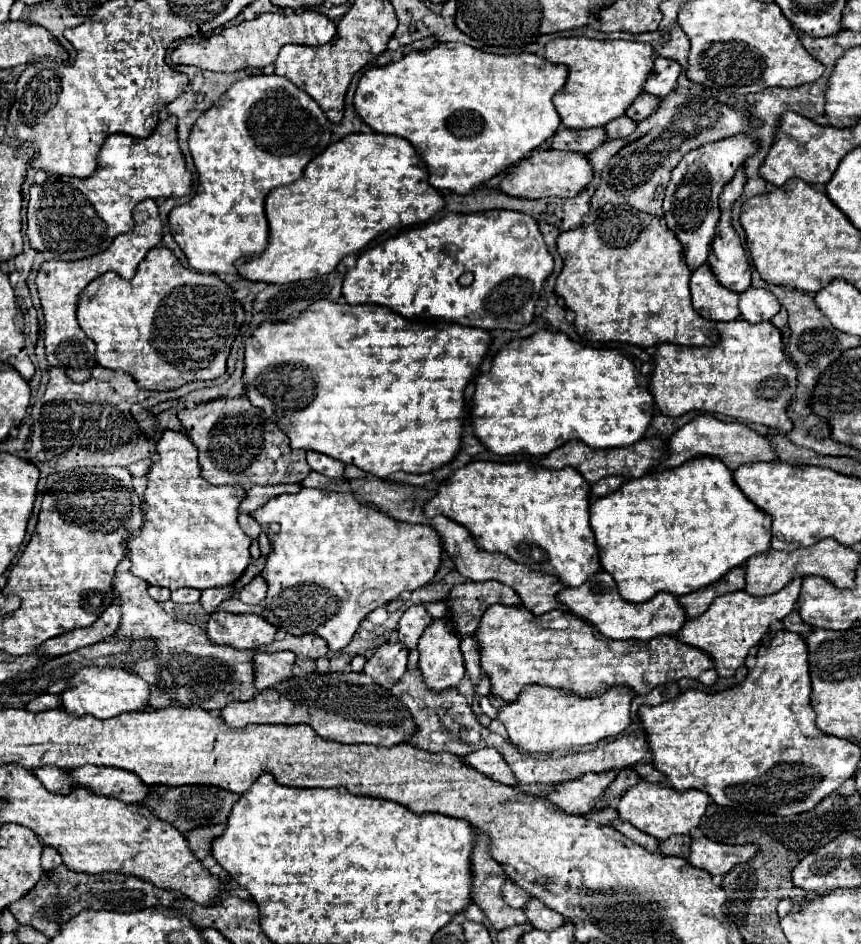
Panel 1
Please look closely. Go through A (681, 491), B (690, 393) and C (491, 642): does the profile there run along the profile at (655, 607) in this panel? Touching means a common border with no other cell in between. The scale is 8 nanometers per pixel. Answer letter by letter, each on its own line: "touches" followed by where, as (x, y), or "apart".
A: touches (632, 601)
B: apart
C: touches (610, 638)

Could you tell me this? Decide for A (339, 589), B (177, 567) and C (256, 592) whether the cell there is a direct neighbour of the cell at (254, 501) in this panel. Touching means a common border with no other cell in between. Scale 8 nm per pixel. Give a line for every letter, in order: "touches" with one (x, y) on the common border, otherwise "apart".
A: touches (275, 497)
B: touches (241, 501)
C: apart

